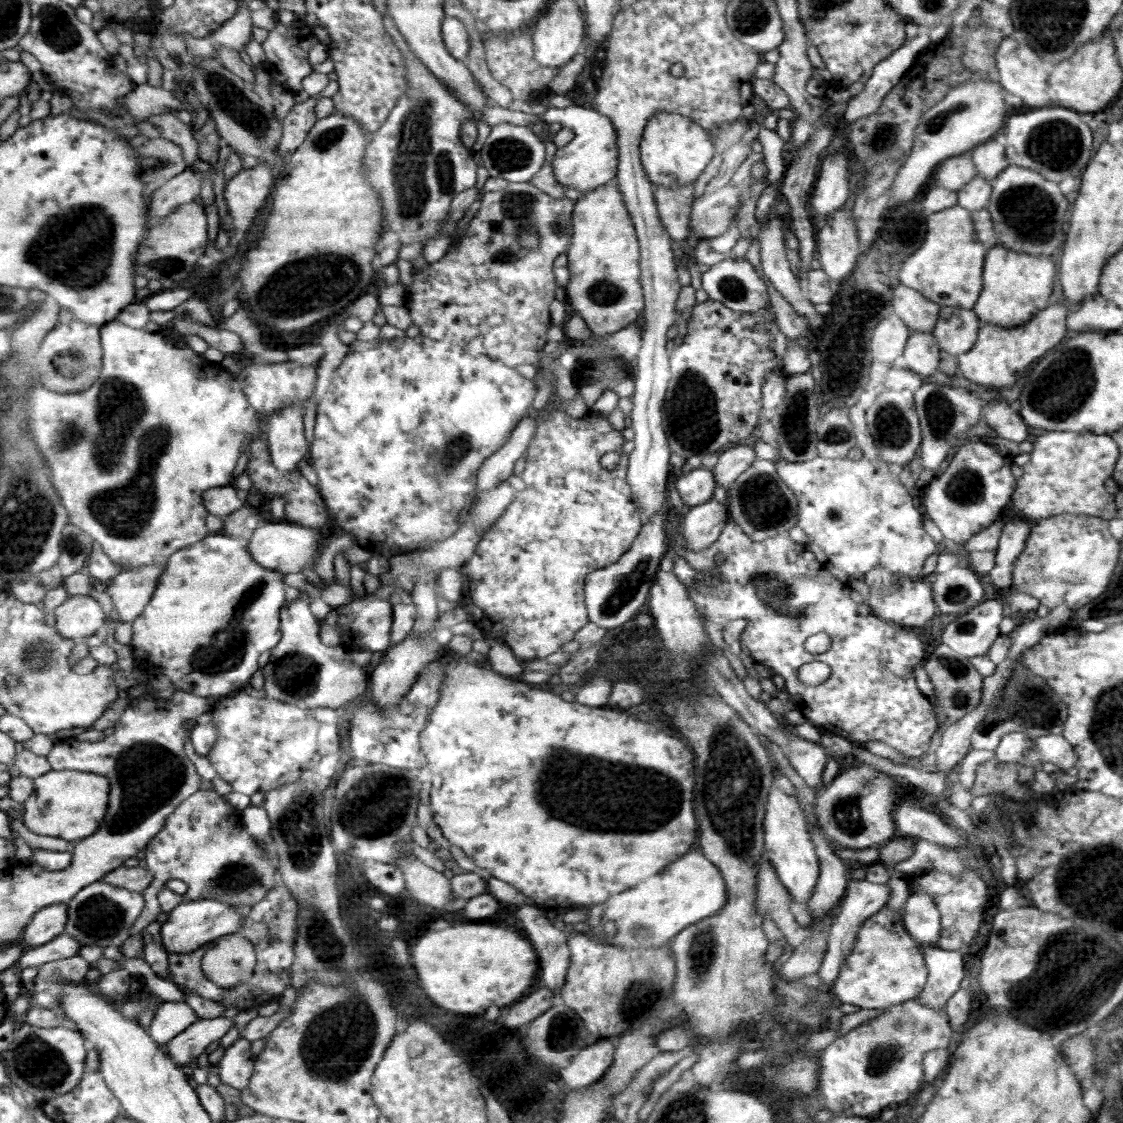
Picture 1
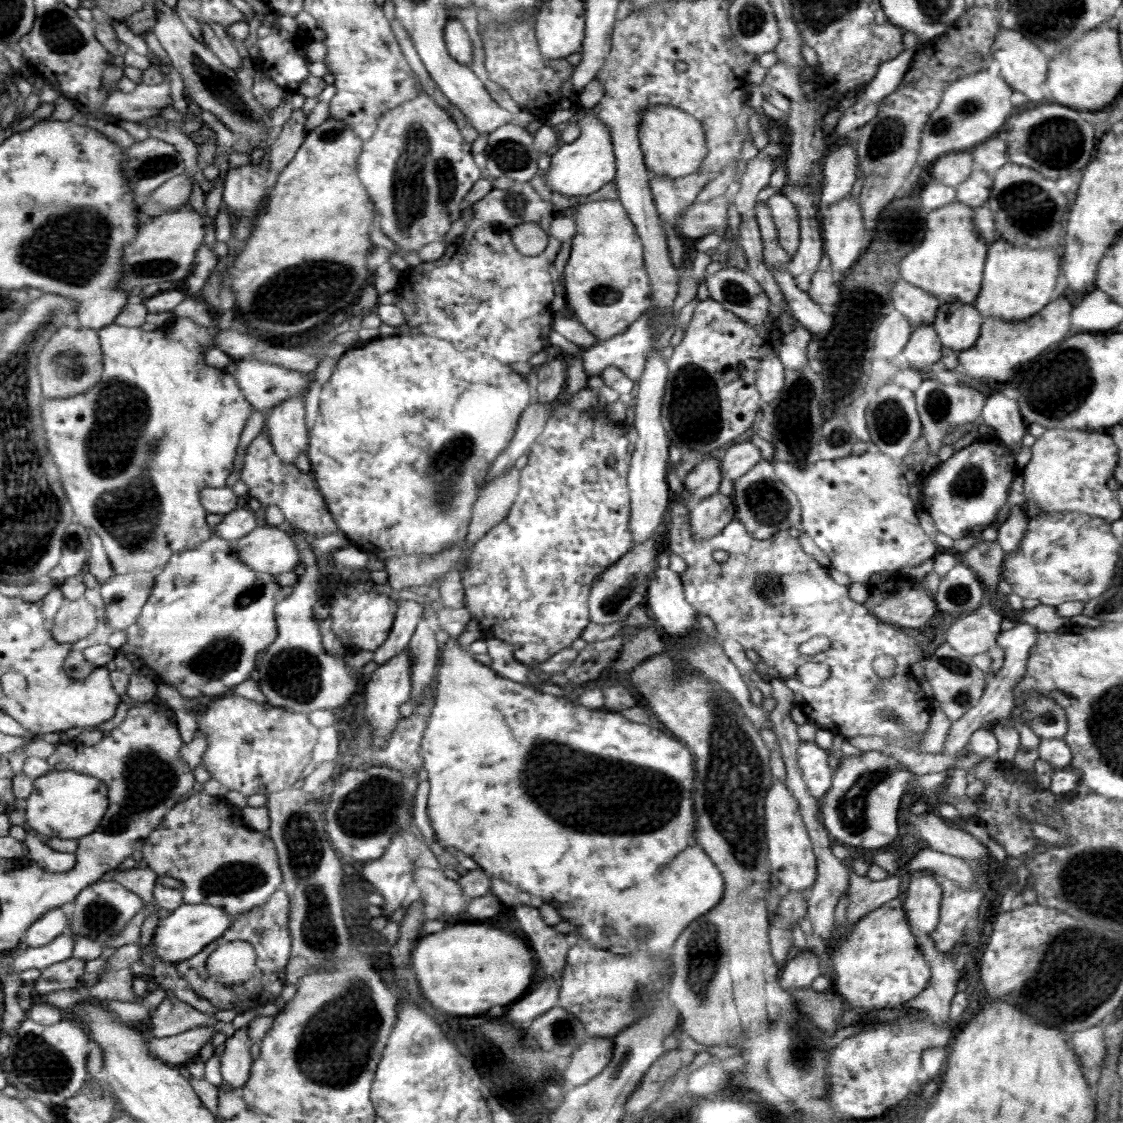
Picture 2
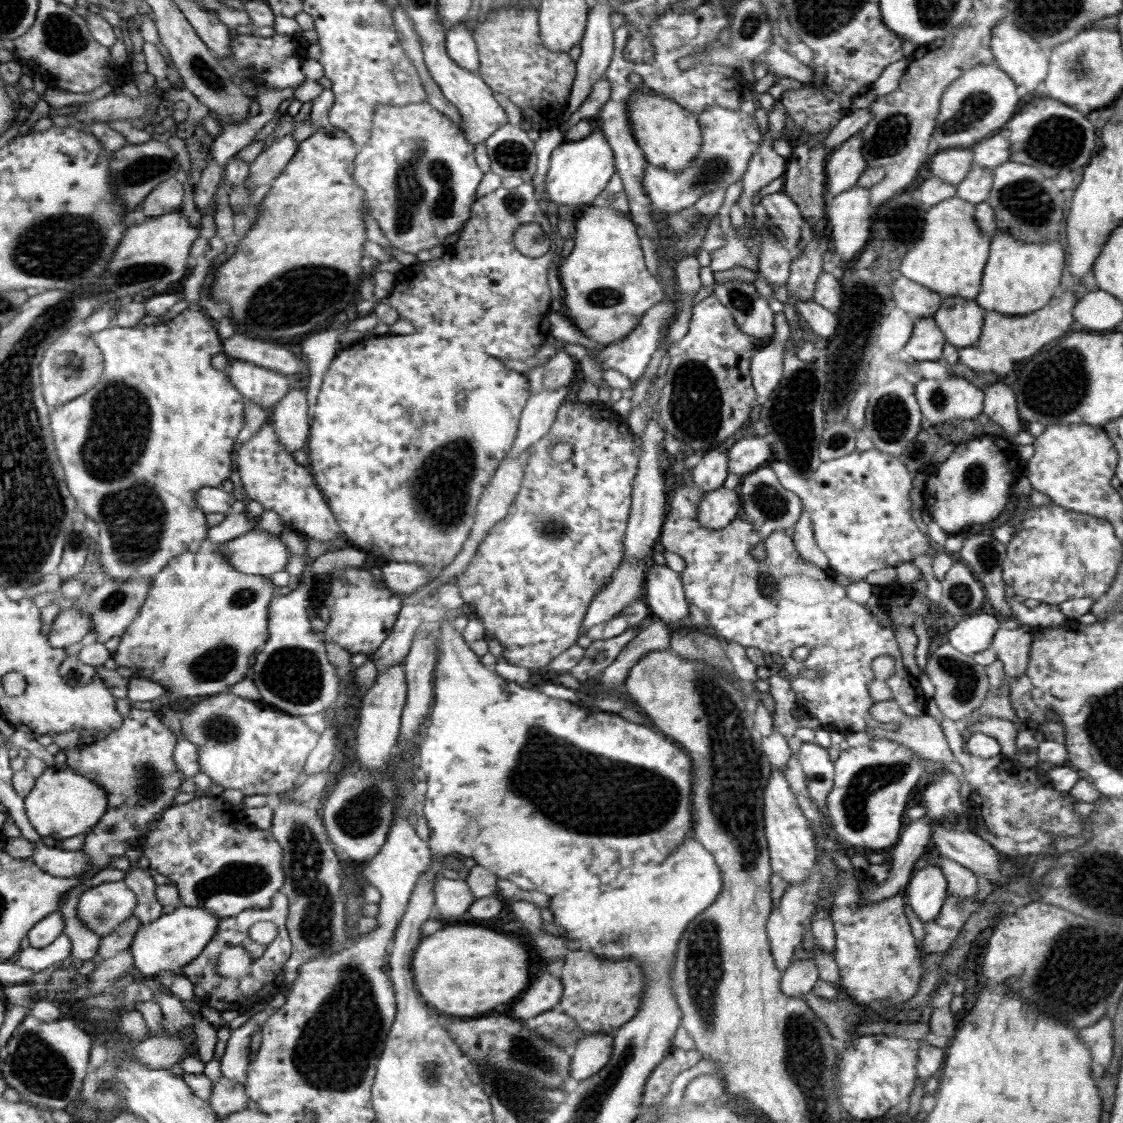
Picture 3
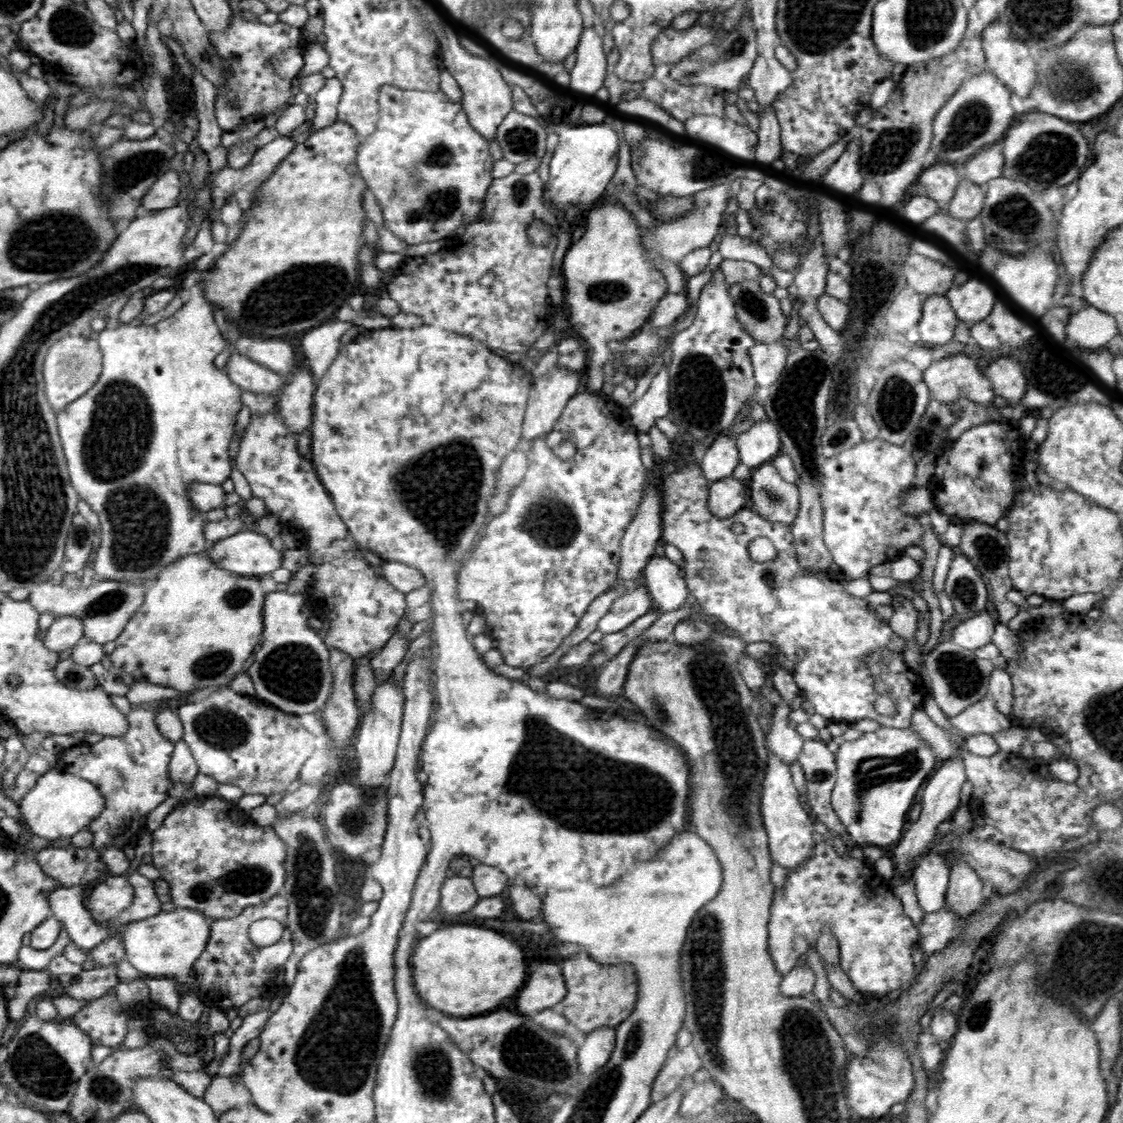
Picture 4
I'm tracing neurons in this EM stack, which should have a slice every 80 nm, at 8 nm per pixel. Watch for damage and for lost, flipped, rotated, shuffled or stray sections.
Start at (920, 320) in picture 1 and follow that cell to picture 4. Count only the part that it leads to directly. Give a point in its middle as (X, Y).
(923, 274)

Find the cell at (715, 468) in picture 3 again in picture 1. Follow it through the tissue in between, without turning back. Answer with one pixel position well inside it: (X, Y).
(697, 487)

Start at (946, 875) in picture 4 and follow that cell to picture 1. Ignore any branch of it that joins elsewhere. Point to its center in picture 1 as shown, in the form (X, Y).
(922, 918)

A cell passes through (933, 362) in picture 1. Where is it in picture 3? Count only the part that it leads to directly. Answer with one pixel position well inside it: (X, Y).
(928, 342)

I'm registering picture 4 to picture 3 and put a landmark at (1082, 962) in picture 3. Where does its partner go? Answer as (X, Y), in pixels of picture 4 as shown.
(1084, 959)

